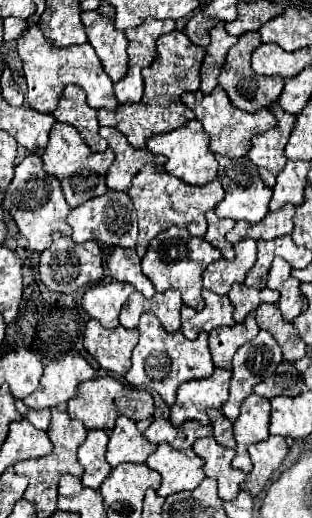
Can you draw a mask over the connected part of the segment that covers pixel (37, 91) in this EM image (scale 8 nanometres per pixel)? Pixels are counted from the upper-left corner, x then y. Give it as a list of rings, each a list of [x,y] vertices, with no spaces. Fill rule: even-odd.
[[[38,25],[28,27],[20,39],[18,39],[18,55],[22,59],[22,69],[24,69],[24,79],[28,85],[26,101],[32,109],[40,113],[52,113],[58,105],[60,93],[64,91],[66,85],[78,85],[86,91],[88,95],[88,105],[94,109],[108,109],[114,111],[118,107],[118,101],[114,97],[112,81],[104,73],[104,67],[100,59],[96,57],[94,49],[90,43],[84,45],[70,45],[70,47],[52,47],[44,37]]]

